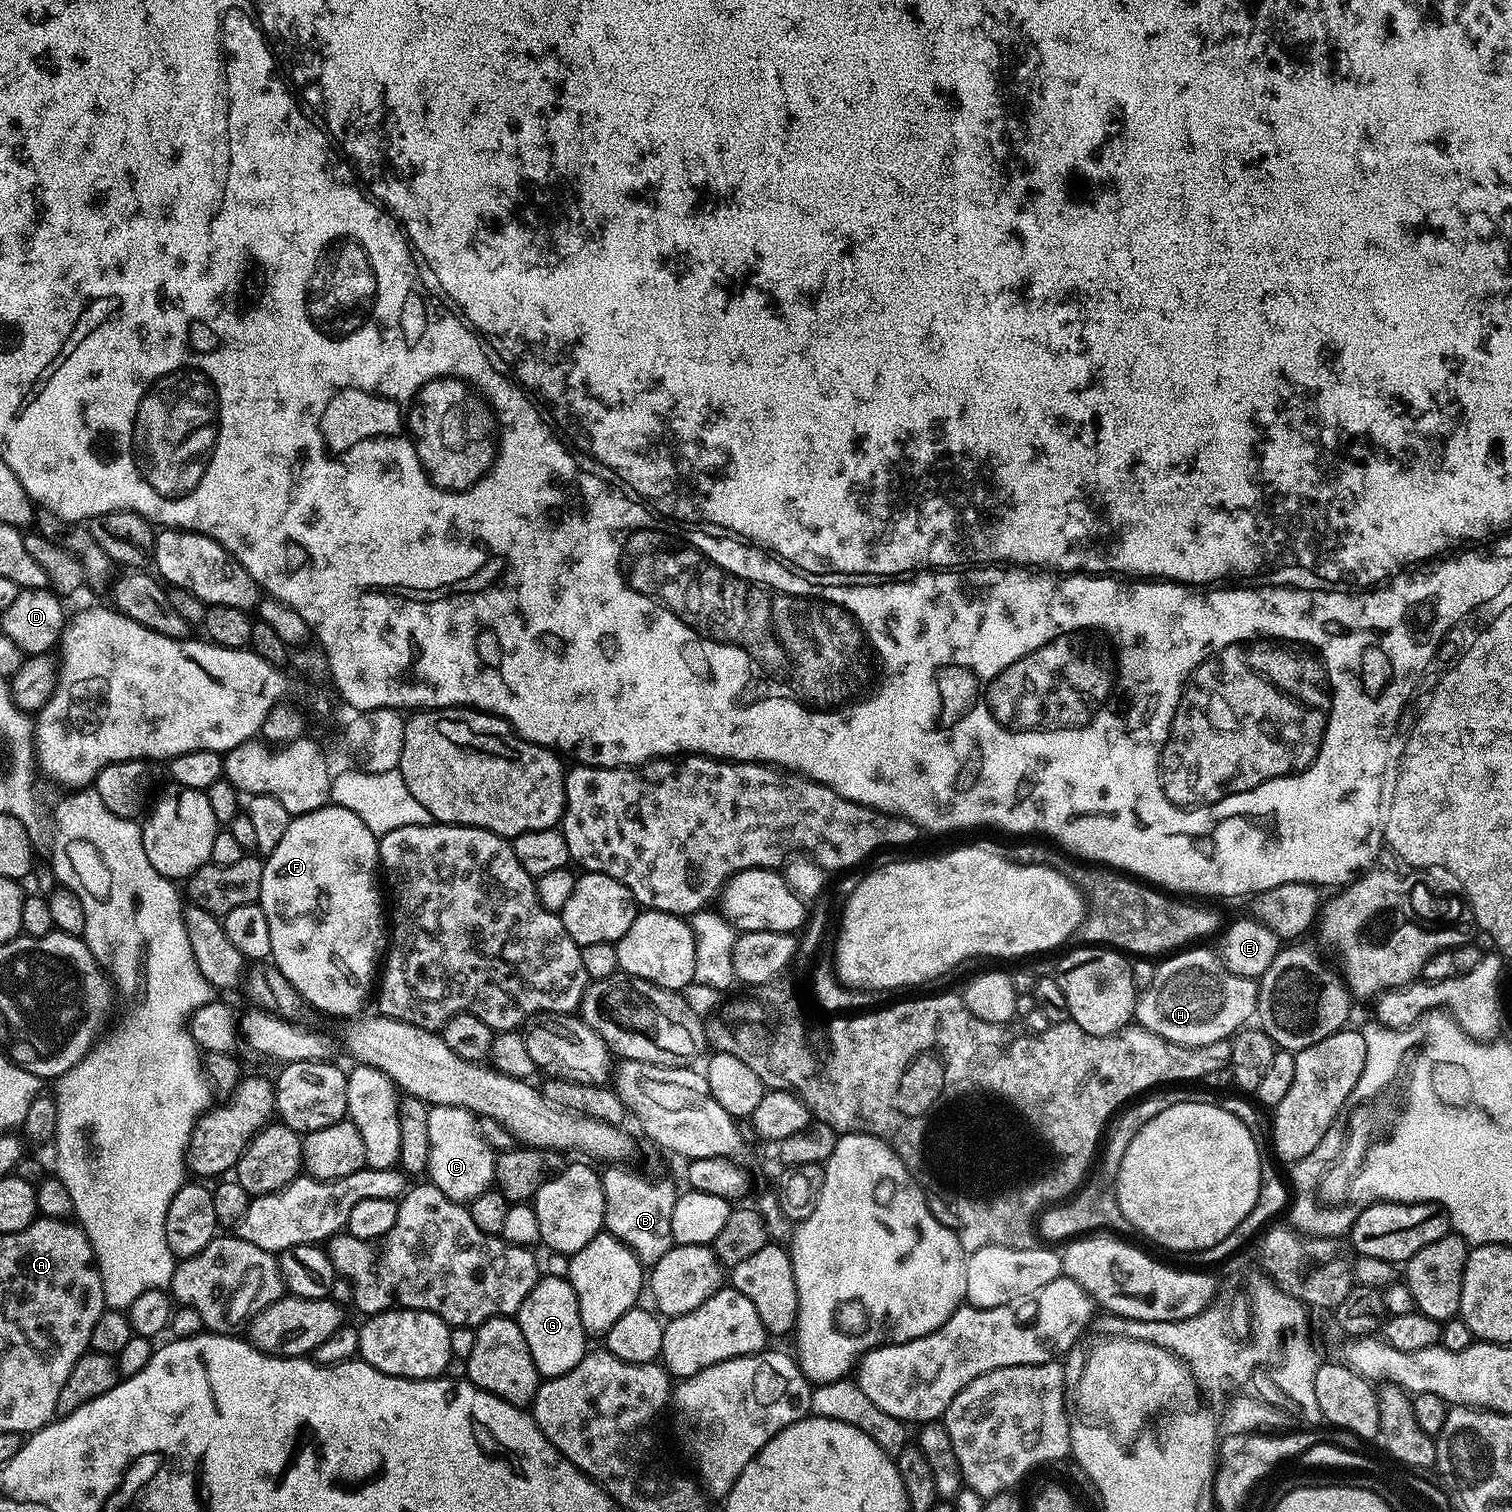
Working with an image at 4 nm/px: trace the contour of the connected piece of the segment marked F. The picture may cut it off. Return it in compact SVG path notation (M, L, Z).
M331 802L313 812L293 816L290 826L286 826L286 834L282 834L278 846L274 846L272 853L264 860L262 890L258 903L266 914L267 924L270 925L271 963L290 982L290 986L294 986L294 990L305 1005L313 1004L318 1011L325 1012L328 1016L359 1017L365 1011L364 1003L367 1002L368 995L371 992L373 995L374 985L378 980L378 965L382 960L382 945L386 940L386 904L385 901L384 904L380 901L380 888L376 885L379 868L380 846L377 836L368 829L366 822L362 822L362 818L358 818L358 814L350 814L350 810Z

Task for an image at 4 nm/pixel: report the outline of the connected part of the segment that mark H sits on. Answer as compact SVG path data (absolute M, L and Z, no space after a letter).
M1189 946L1167 957L1168 964L1160 964L1148 989L1139 993L1136 1001L1135 1023L1139 1027L1150 1030L1162 1038L1187 1048L1201 1048L1214 1042L1222 1042L1236 1035L1241 1028L1249 1023L1248 1019L1256 1016L1257 981L1242 978L1238 974L1230 974L1223 970L1217 972L1203 972L1199 968L1200 959L1204 952L1200 946Z

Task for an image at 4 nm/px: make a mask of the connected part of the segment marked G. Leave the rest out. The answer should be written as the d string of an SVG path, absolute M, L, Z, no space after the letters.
M545 1275L537 1280L534 1290L526 1294L514 1319L522 1330L522 1338L526 1338L526 1346L530 1346L530 1358L534 1358L534 1366L541 1377L566 1374L574 1370L574 1366L578 1366L585 1356L586 1333L582 1326L582 1314L578 1314L578 1298L572 1283L565 1277Z

